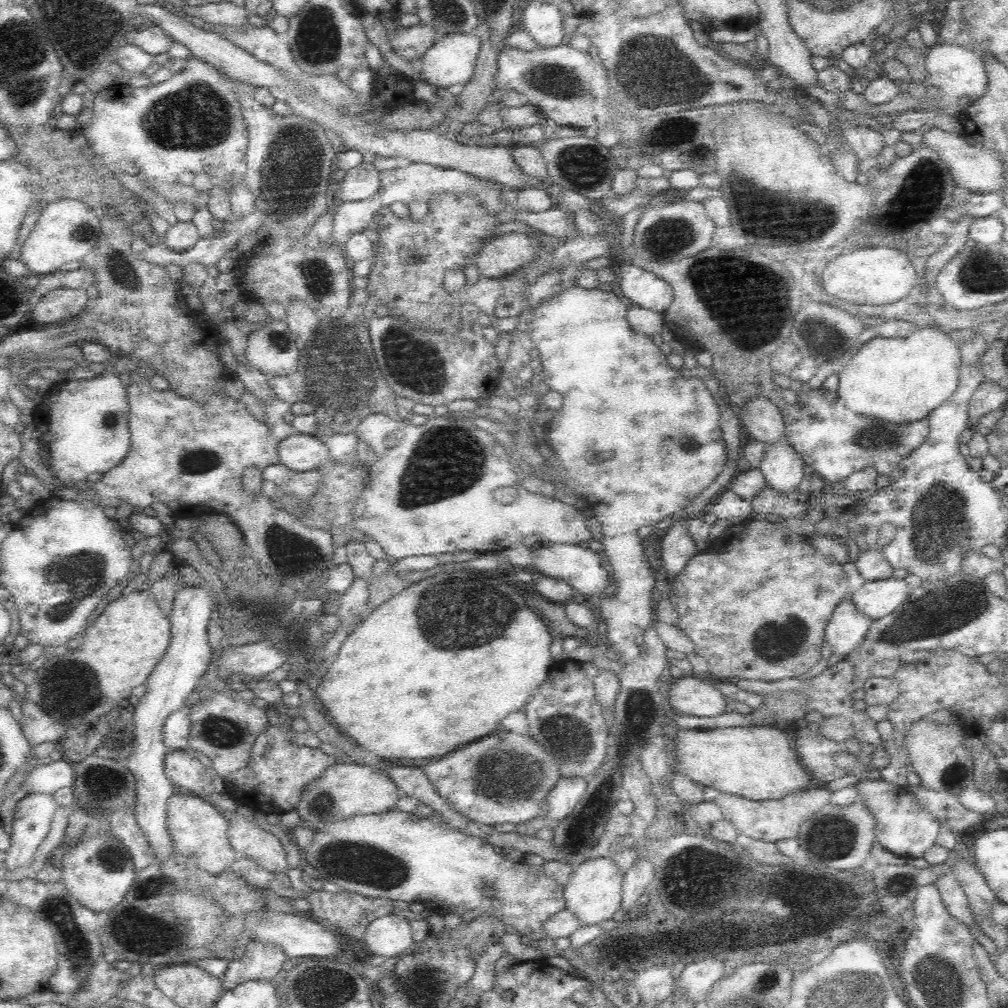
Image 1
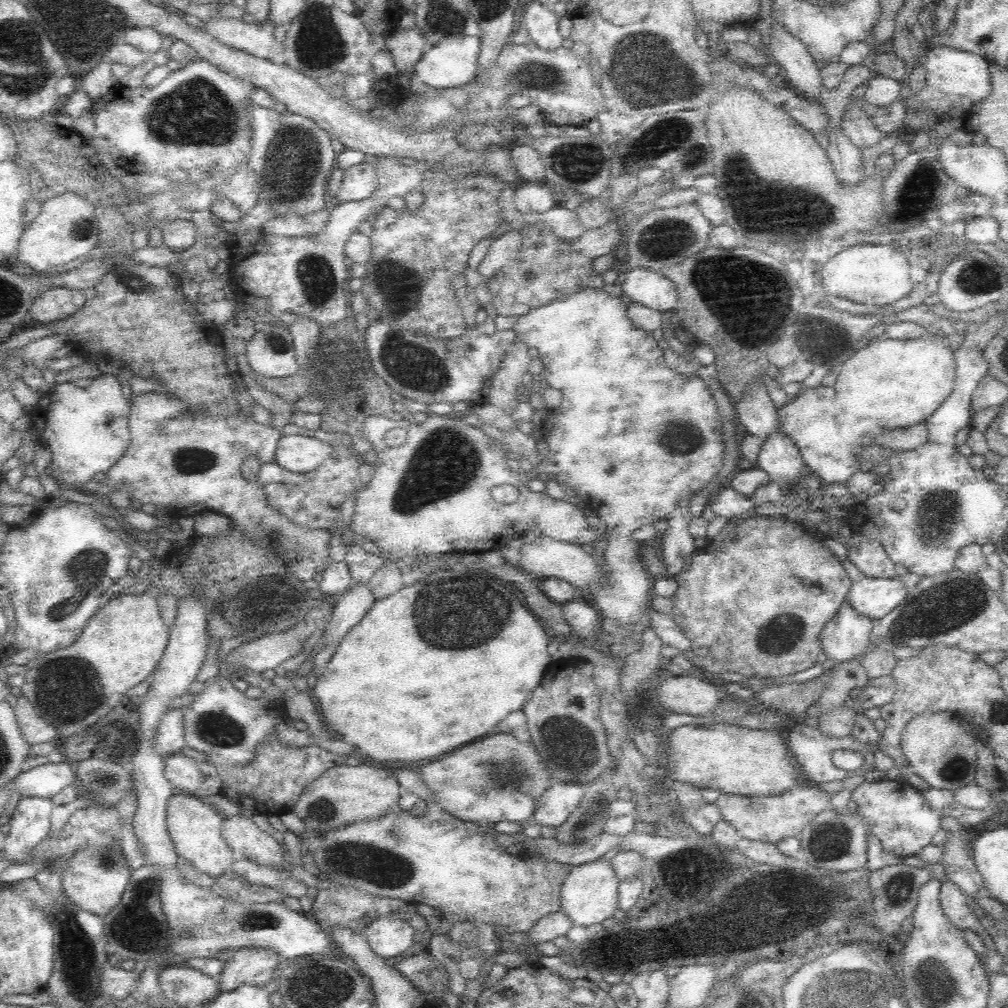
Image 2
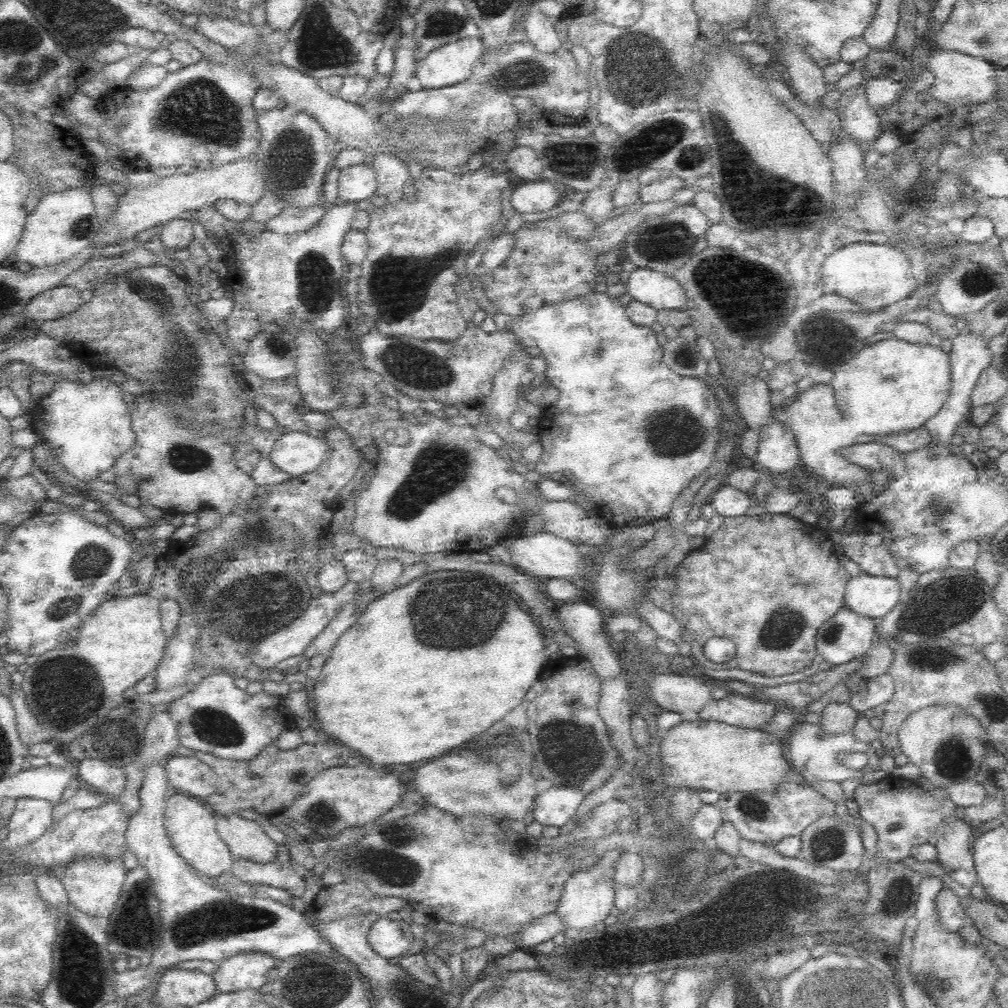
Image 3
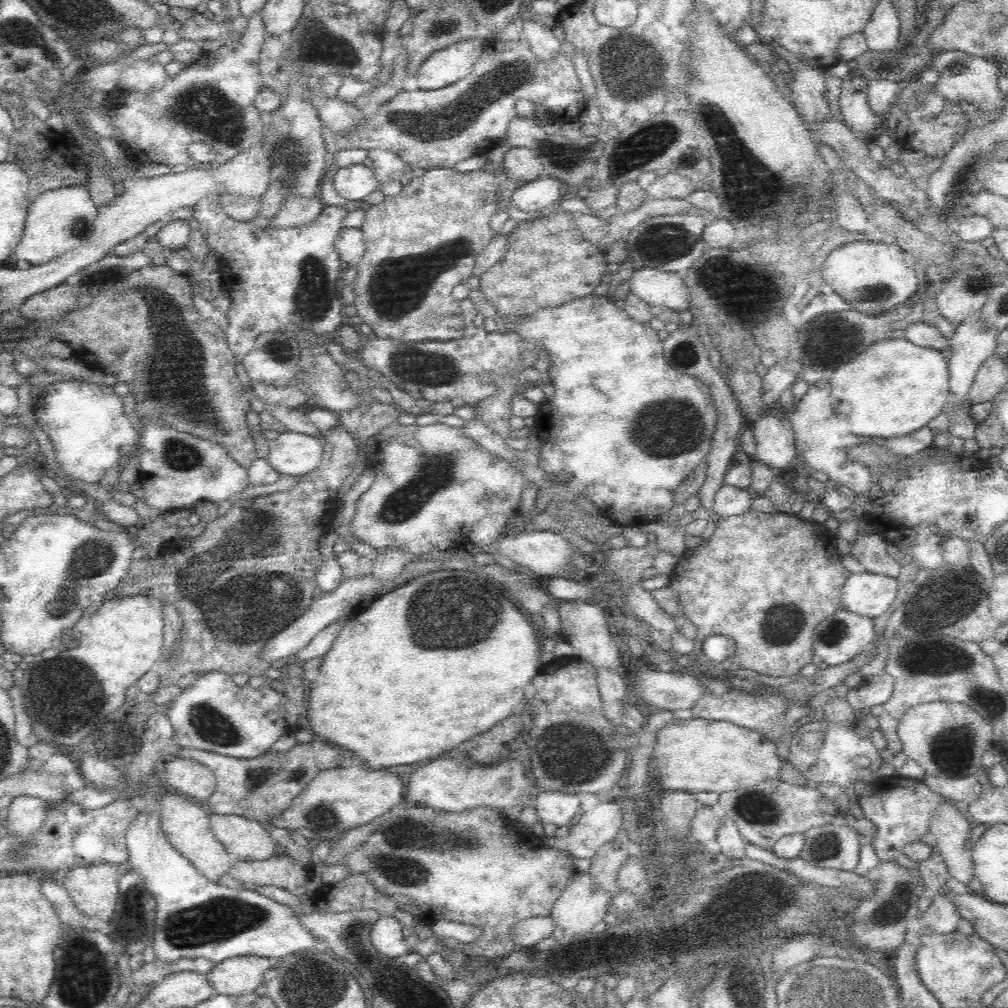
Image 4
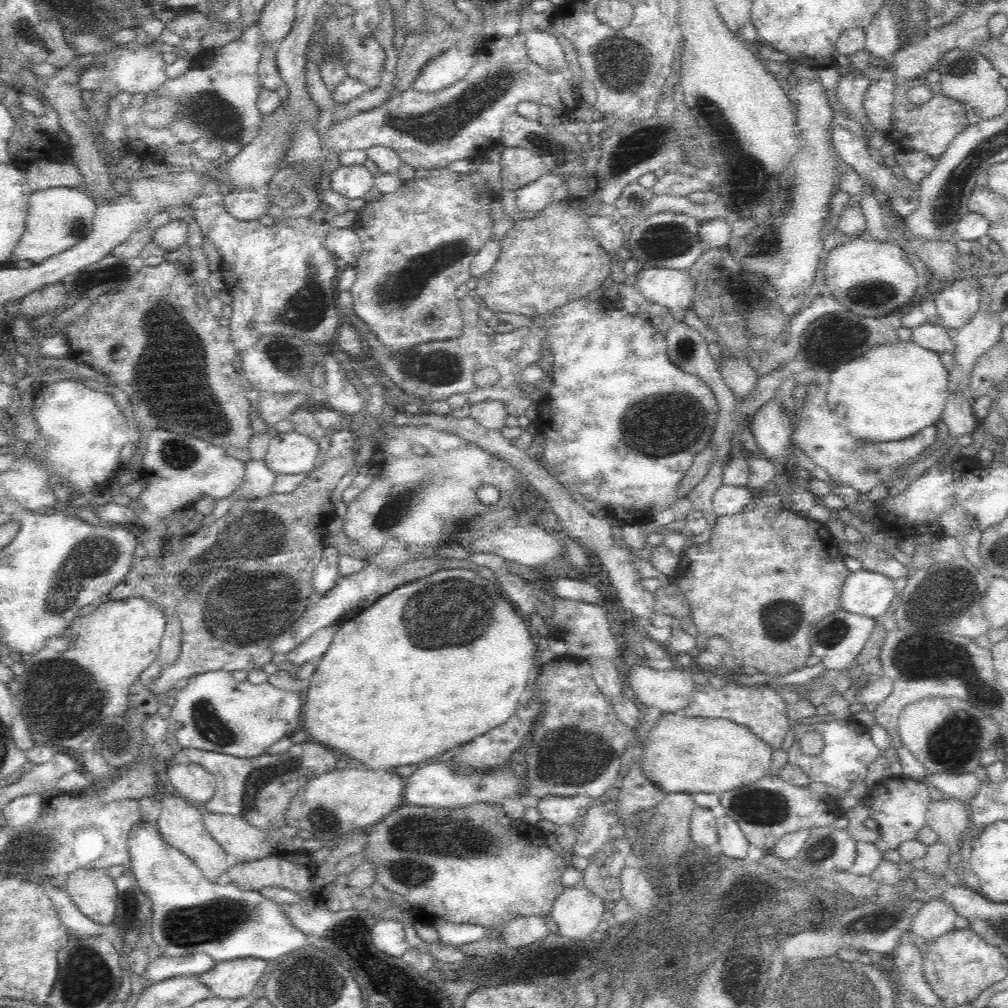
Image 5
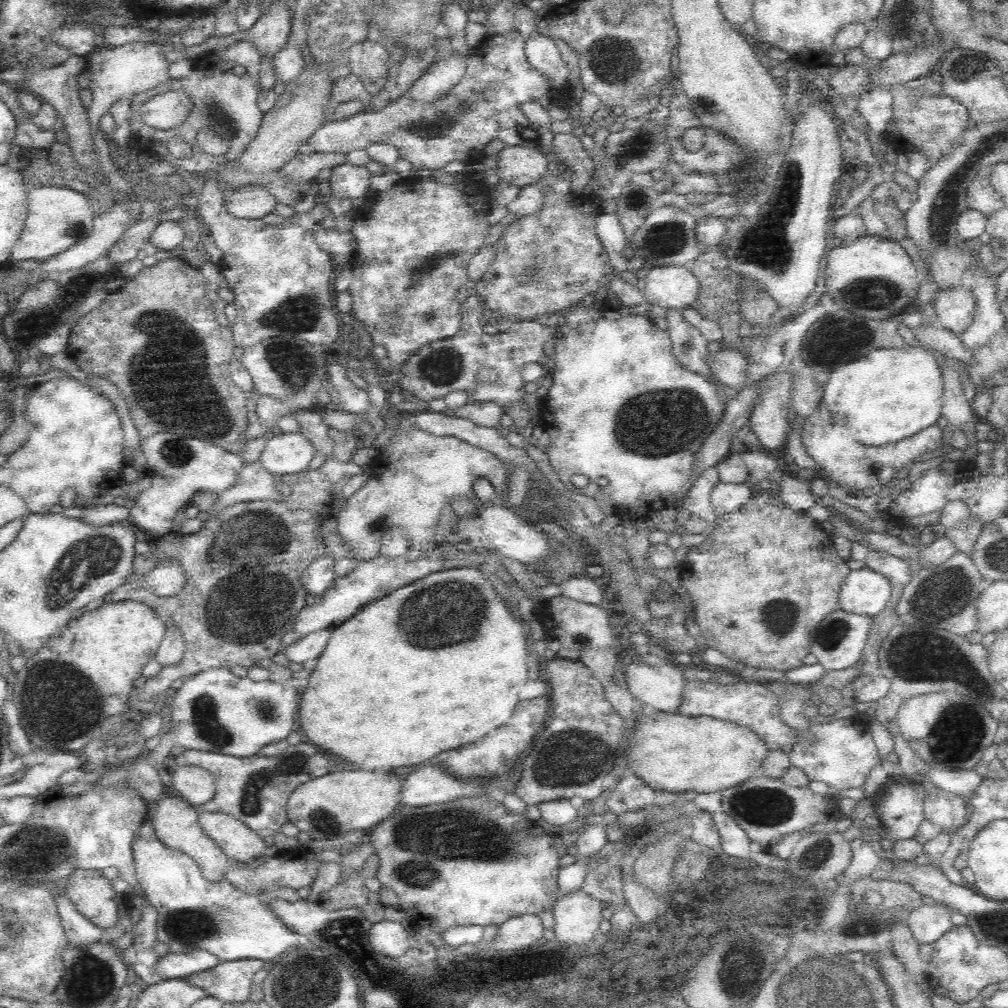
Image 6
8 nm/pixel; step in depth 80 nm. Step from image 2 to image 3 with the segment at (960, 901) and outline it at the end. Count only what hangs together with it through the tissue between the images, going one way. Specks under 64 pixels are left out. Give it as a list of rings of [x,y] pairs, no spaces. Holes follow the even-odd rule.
[[[945,885],[935,898],[938,927],[953,933],[969,922],[968,915],[960,903],[960,897]]]

